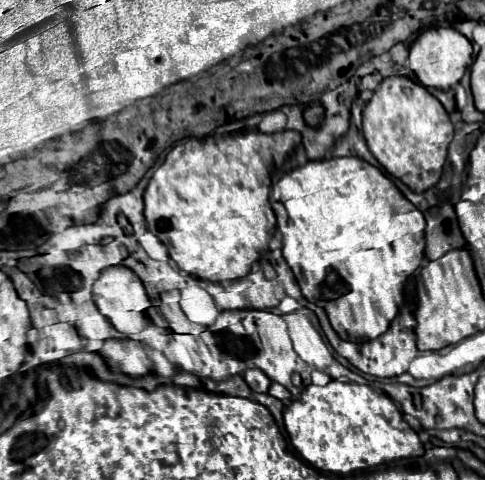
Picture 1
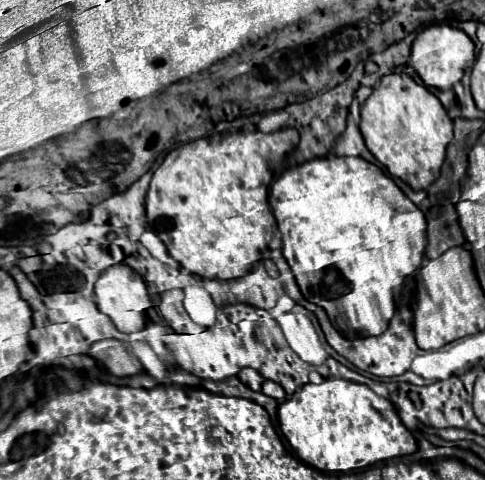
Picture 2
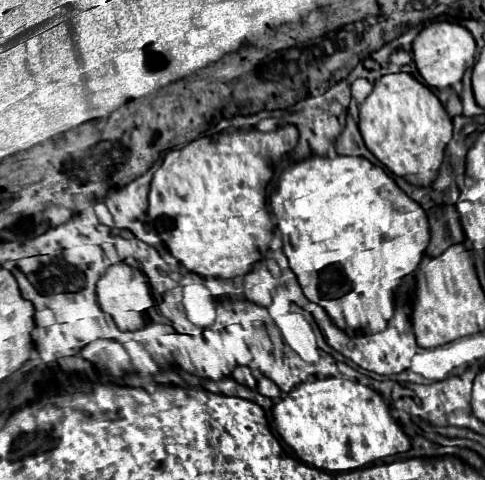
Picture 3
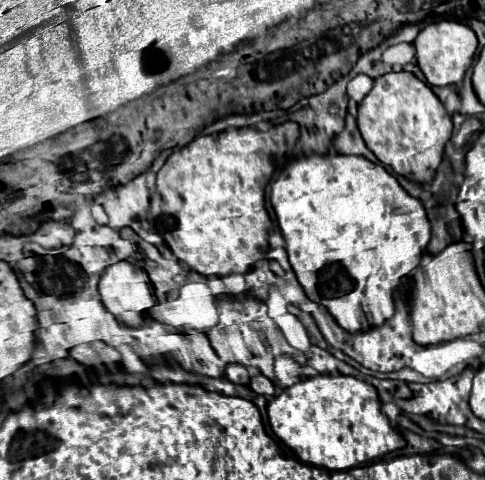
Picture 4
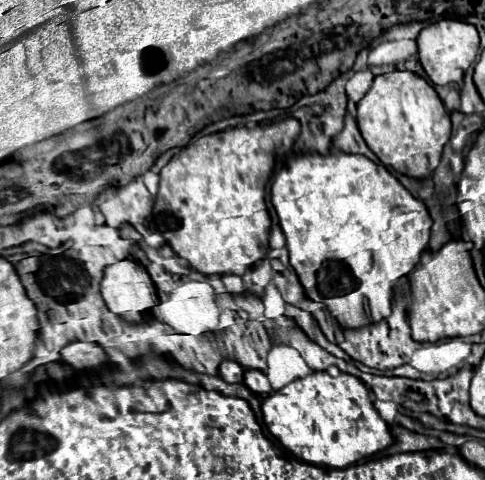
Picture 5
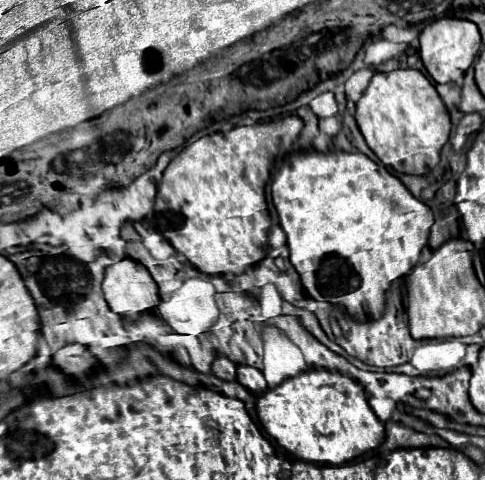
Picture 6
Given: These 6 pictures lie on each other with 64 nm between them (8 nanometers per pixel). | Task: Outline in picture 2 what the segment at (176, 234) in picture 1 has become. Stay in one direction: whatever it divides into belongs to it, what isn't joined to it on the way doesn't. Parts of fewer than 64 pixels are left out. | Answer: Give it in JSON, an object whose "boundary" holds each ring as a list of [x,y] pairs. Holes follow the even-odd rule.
{"boundary":[[[282,128],[276,134],[240,132],[226,134],[226,138],[198,138],[170,150],[158,170],[152,174],[152,182],[146,194],[146,216],[152,232],[164,242],[168,254],[190,274],[210,280],[232,280],[246,276],[254,262],[262,260],[272,240],[276,220],[268,202],[268,186],[284,171],[284,158],[296,147],[298,132],[294,128]]]}

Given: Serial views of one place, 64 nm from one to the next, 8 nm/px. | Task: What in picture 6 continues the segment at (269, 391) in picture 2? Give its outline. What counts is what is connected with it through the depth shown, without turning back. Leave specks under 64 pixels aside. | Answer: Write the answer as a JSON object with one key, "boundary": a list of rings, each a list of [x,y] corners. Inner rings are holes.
{"boundary":[[[238,366],[238,382],[254,394],[268,390],[264,374],[258,368],[252,368],[252,366]]]}

